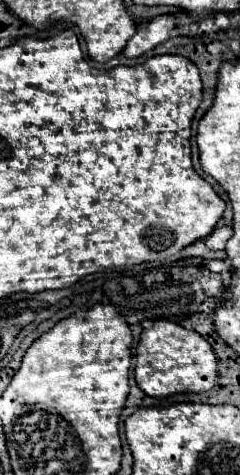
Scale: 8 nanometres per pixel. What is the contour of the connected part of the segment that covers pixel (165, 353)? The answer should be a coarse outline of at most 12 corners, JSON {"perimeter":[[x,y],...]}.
{"perimeter":[[157,319],[137,345],[151,397],[209,391],[217,357],[197,331]]}

